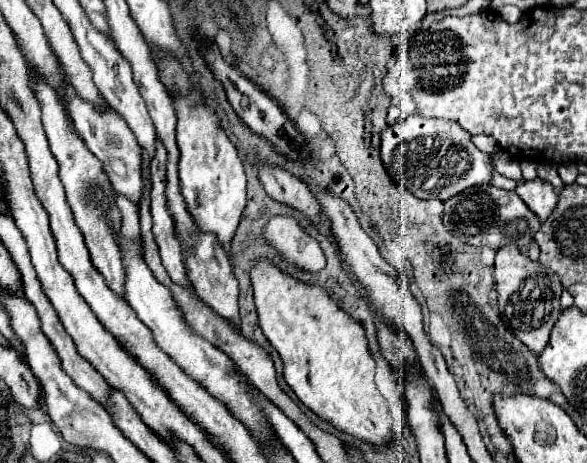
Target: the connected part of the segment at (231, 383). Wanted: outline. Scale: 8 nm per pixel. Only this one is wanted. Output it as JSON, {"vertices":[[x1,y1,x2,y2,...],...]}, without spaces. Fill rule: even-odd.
{"vertices":[[116,194,116,208,120,212,120,230,118,230,118,248,122,254,122,266,124,266,124,298,132,306,132,310,138,314,138,318,152,330,156,344,172,356,172,360,194,380,202,380,202,386,222,404,228,408,232,416,236,416,240,422,244,422,256,438,268,438,274,436,274,430,258,412,254,412,254,404,250,404,250,396,242,392,242,386,238,384,240,378,244,378,234,362,216,346,212,346,208,340,198,336,184,320,182,310,178,304,174,304,174,298,170,296,170,290,160,284,150,268,144,264,144,258,140,254,140,224,138,224,138,206,128,200,122,194]]}

